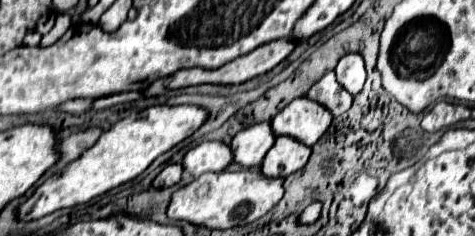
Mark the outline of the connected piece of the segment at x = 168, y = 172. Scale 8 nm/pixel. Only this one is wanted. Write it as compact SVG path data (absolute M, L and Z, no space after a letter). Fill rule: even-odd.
M169 164L169 166L165 166L165 168L157 174L157 178L153 180L153 186L155 186L155 188L173 186L173 184L177 184L177 182L181 180L181 172L183 172L183 166L181 166L181 164Z

